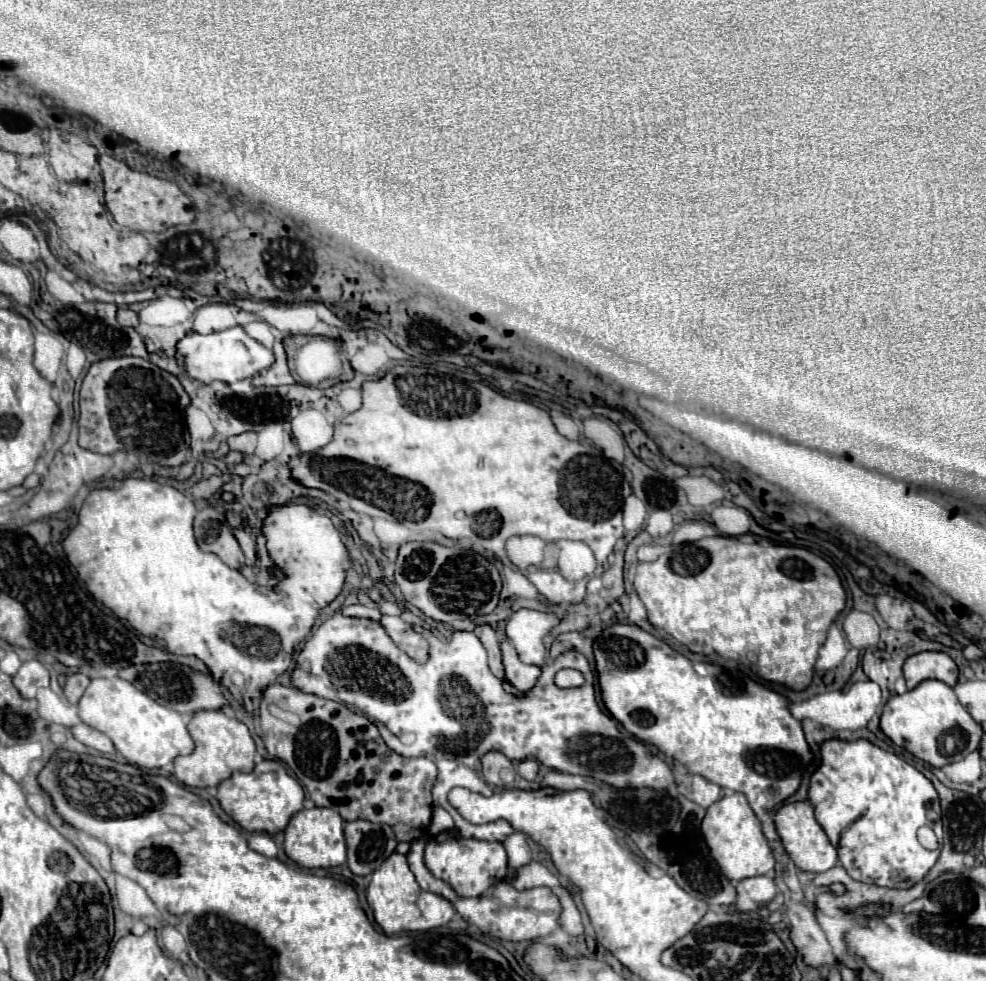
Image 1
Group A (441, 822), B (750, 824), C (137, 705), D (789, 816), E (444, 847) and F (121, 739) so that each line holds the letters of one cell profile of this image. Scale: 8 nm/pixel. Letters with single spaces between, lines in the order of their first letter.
A
B
C F
D
E

